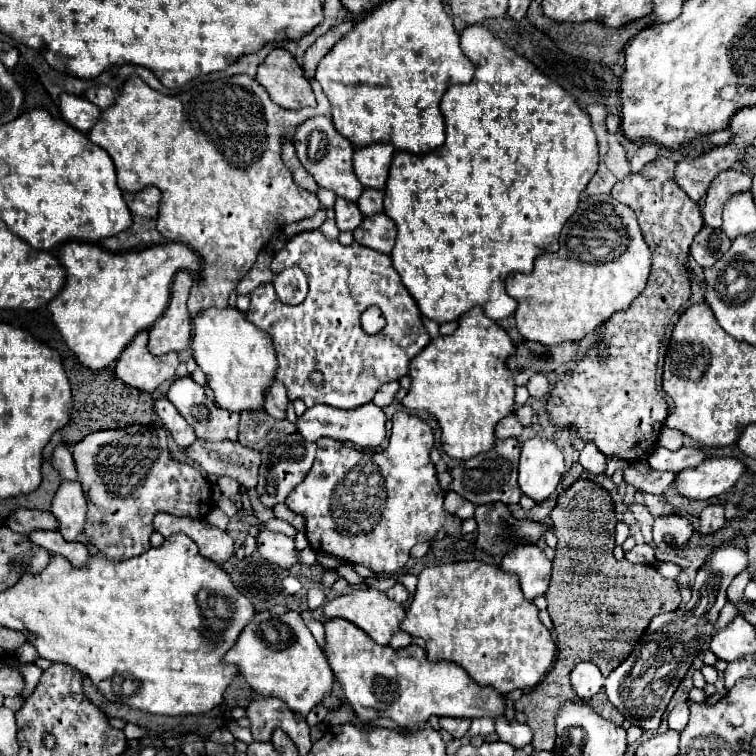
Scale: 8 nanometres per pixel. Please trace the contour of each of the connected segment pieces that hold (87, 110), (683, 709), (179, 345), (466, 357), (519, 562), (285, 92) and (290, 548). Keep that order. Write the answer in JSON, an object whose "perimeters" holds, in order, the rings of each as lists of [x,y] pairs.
{"perimeters":[[[[61,94],[59,100],[61,100],[59,110],[61,110],[61,116],[65,118],[65,122],[69,122],[73,128],[77,128],[85,134],[101,118],[101,110],[95,104],[89,104],[89,100],[85,100],[83,96]]],[[[679,702],[671,712],[669,712],[669,728],[681,732],[689,720],[689,702]]],[[[187,270],[177,272],[171,288],[171,302],[157,324],[149,330],[149,352],[155,356],[181,352],[191,344],[191,314],[187,310],[193,276]]],[[[475,306],[471,312],[463,314],[459,318],[459,328],[451,336],[439,336],[433,338],[417,358],[411,360],[409,376],[411,386],[407,396],[401,400],[401,404],[409,410],[431,410],[439,422],[441,428],[441,444],[443,452],[457,460],[469,460],[481,452],[489,452],[493,444],[497,442],[497,436],[493,436],[493,428],[499,420],[509,416],[513,412],[515,404],[515,380],[511,370],[507,368],[507,360],[513,356],[515,344],[509,338],[509,334],[493,320],[489,320],[483,314],[481,306]]],[[[527,544],[509,552],[501,568],[507,574],[515,574],[519,578],[521,590],[527,600],[535,600],[537,596],[545,596],[551,582],[551,562],[535,544]]],[[[283,48],[271,50],[269,56],[259,64],[257,80],[267,88],[271,100],[281,108],[301,110],[317,106],[315,94],[303,74],[303,68]]],[[[263,528],[257,536],[257,550],[265,560],[279,564],[281,568],[291,568],[299,564],[301,550],[295,548],[295,540],[279,532],[269,532]]]]}

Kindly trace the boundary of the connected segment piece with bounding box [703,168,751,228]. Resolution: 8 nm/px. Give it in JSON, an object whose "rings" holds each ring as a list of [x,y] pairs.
{"rings":[[[735,168],[719,172],[707,190],[703,206],[705,224],[711,228],[721,228],[721,212],[727,202],[727,196],[737,192],[747,192],[749,188],[751,188],[751,172],[741,172]]]}

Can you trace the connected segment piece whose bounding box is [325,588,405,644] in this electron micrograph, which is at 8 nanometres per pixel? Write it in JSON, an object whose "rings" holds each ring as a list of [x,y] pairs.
{"rings":[[[359,588],[345,596],[331,600],[325,606],[325,618],[345,618],[345,620],[353,622],[355,626],[359,626],[361,630],[365,630],[377,644],[389,644],[393,632],[399,630],[399,624],[405,618],[405,608],[403,608],[403,604],[389,600],[387,594],[377,588]]]}

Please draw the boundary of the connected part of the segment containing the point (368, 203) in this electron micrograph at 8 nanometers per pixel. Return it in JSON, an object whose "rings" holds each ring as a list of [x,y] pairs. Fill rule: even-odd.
{"rings":[[[373,188],[363,190],[361,198],[357,200],[357,206],[361,208],[363,216],[367,218],[381,214],[383,212],[383,190],[373,190]]]}

